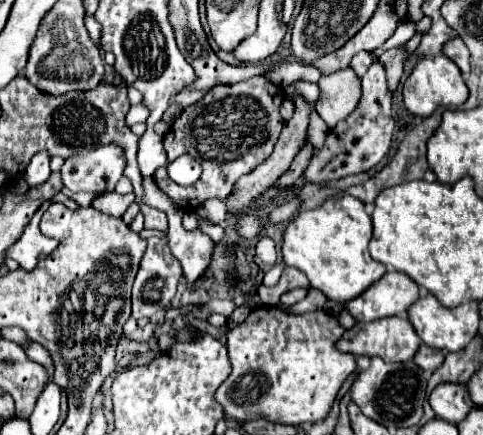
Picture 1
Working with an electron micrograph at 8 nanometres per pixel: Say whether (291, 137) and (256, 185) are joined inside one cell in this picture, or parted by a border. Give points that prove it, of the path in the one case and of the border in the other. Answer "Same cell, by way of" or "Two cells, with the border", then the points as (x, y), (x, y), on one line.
Same cell, by way of (281, 163)

